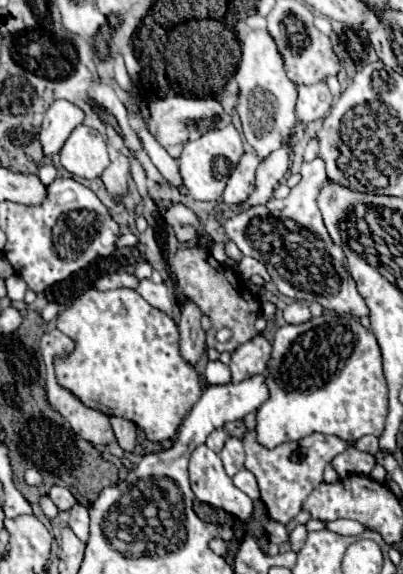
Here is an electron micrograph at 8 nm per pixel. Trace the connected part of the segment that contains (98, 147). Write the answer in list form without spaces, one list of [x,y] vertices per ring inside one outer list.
[[[78,125],[60,151],[60,163],[72,175],[96,179],[110,165],[104,137],[88,125]]]

